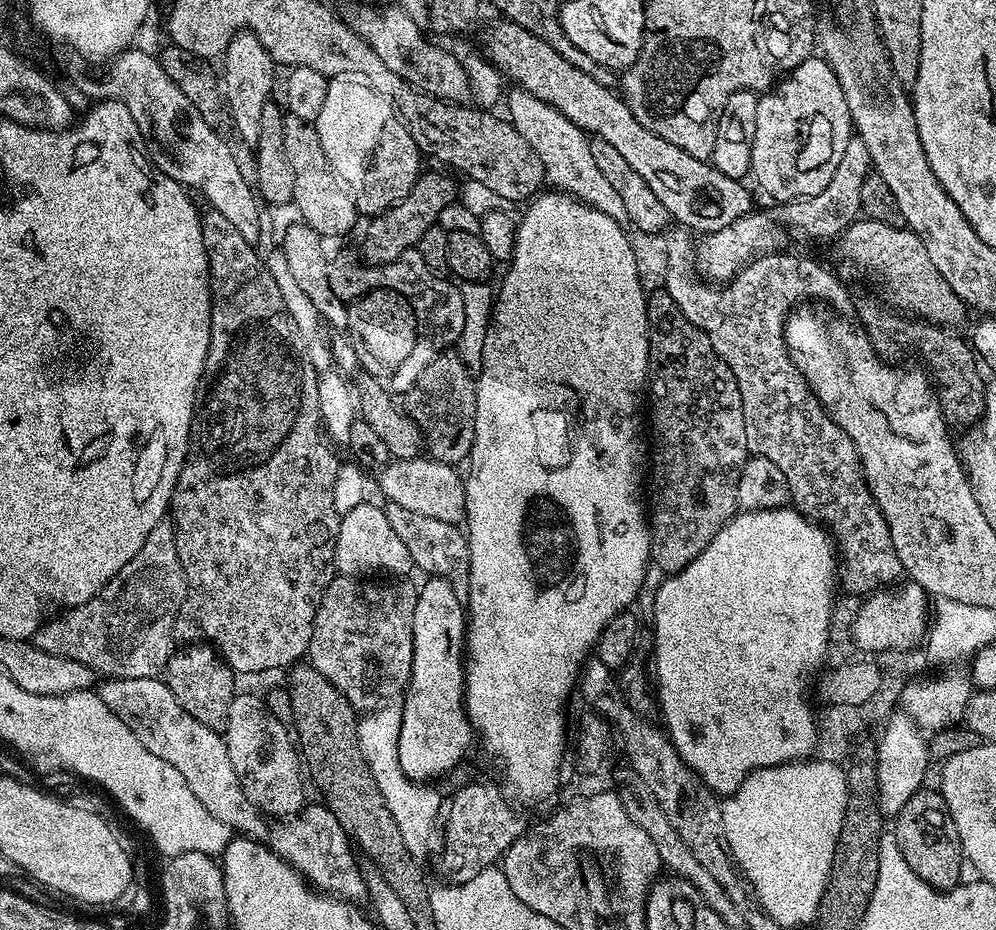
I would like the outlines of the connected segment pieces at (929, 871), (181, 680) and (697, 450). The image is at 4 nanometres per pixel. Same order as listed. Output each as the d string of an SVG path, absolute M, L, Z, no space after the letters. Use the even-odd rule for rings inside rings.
M928 786L919 788L894 819L896 845L898 850L902 850L906 866L921 873L920 884L928 888L928 894L953 896L960 893L960 887L964 883L961 840L958 838L957 828L949 816L943 796L939 791L928 788Z
M192 642L181 648L184 648L181 652L179 649L173 651L172 655L169 656L168 665L164 667L162 673L162 679L174 694L174 698L178 698L182 710L186 710L186 714L190 714L190 718L198 718L198 722L202 722L202 726L206 726L215 732L223 733L230 714L230 702L238 695L238 688L236 688L237 673L233 672L221 660L219 652L207 643Z
M667 290L660 292L649 291L646 302L646 318L648 319L648 383L646 385L647 403L652 403L652 428L650 424L650 495L646 500L646 515L652 534L652 554L651 563L656 564L664 571L664 574L675 574L682 571L714 538L720 533L726 525L732 522L733 516L738 512L738 478L742 478L742 466L746 466L749 458L748 447L746 446L746 422L742 414L742 394L738 390L738 382L726 362L714 350L710 338L688 318L678 310L678 302L670 298Z

